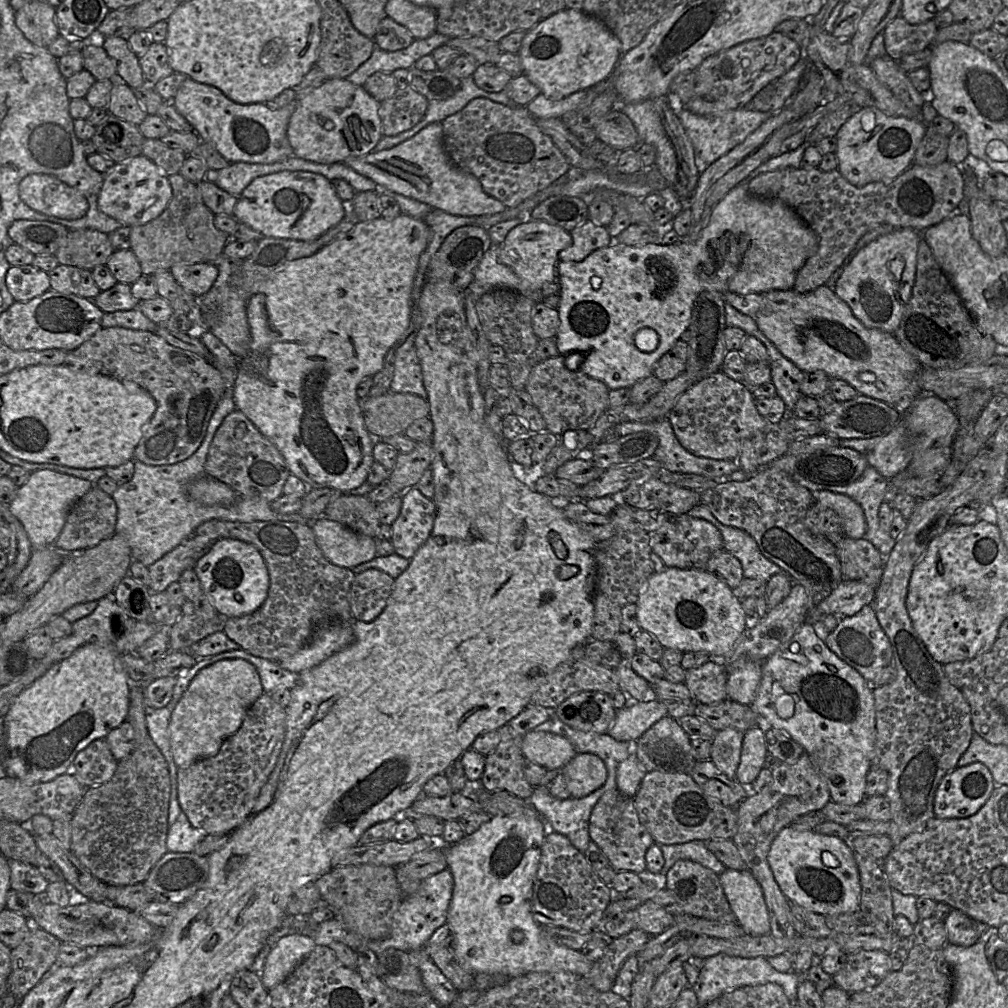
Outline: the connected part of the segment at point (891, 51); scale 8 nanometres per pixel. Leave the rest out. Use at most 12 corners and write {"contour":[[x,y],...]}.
{"contour":[[899,15],[883,31],[899,61],[934,44],[934,20],[911,25]]}

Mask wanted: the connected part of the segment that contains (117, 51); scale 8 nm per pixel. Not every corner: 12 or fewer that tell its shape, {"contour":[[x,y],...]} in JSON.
{"contour":[[106,37],[102,47],[118,80],[132,89],[146,83],[127,37]]}

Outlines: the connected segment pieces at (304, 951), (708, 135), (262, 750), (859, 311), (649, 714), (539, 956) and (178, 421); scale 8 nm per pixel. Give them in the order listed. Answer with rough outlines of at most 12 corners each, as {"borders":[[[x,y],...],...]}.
{"borders":[[[305,934],[282,936],[260,971],[269,990],[315,946]],[[678,96],[679,118],[702,173],[774,112],[744,108],[698,115]],[[263,693],[215,756],[177,766],[193,827],[233,831],[276,765],[285,708]],[[922,232],[864,246],[835,294],[866,327],[895,334]],[[649,696],[617,710],[608,735],[636,742],[668,716],[665,702]],[[533,807],[444,846],[467,971],[593,966],[533,918],[549,831]],[[101,328],[62,365],[131,380],[157,408],[133,456],[197,451],[221,373],[154,332]]]}

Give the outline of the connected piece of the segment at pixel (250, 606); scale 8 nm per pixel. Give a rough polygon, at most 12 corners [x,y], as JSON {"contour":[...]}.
{"contour":[[221,538],[194,567],[223,618],[268,596],[266,562],[251,543]]}

